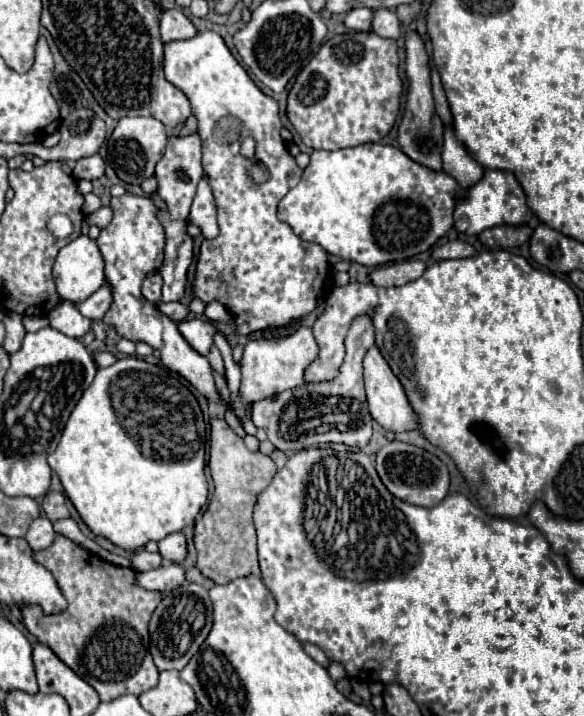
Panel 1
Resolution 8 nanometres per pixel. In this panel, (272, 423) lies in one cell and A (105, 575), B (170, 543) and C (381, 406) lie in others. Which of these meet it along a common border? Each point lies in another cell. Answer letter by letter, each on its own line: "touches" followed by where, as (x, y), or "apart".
A: apart
B: apart
C: touches (363, 382)

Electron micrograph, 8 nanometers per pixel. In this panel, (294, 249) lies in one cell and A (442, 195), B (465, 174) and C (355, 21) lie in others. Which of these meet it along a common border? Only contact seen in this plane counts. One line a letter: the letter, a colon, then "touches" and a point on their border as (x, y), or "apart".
A: touches (291, 227)
B: apart
C: apart

